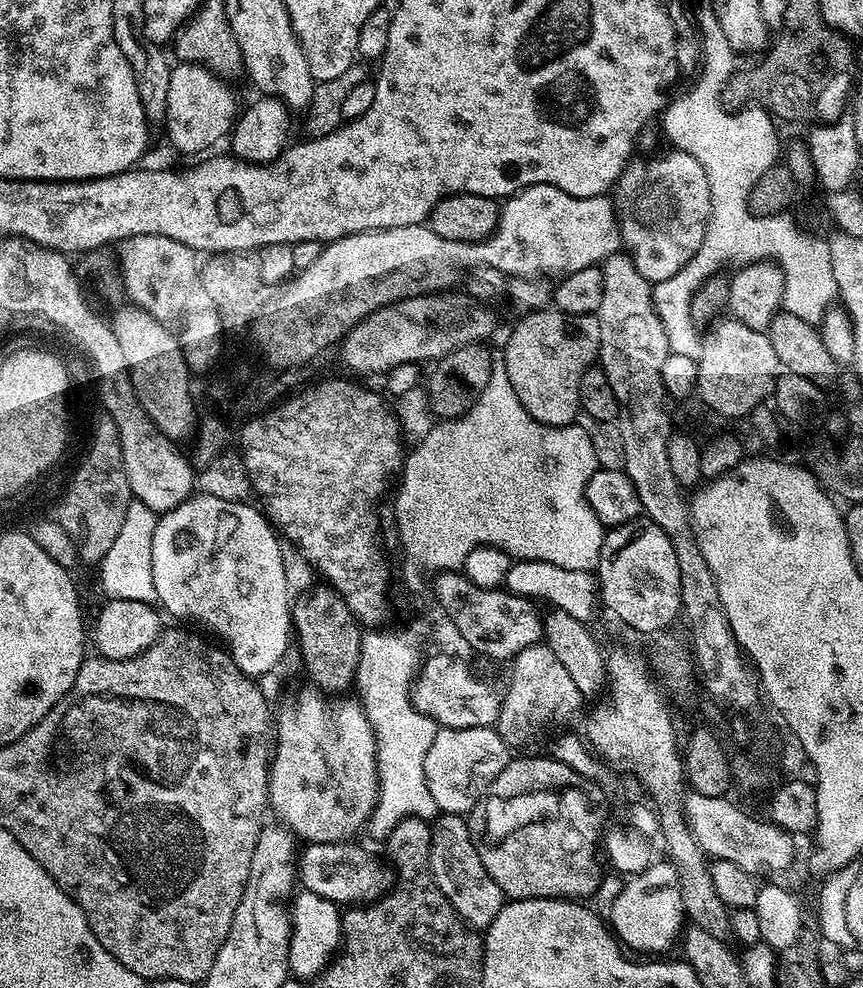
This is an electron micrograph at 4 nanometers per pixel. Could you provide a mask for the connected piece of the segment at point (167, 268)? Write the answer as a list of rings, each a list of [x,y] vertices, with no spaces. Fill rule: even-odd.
[[[132,236],[118,244],[120,268],[124,273],[127,299],[149,312],[155,320],[172,322],[198,292],[198,253],[190,246],[165,236]]]

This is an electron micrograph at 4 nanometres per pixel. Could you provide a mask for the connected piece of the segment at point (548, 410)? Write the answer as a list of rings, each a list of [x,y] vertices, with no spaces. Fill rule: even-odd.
[[[532,310],[529,316],[524,316],[512,328],[512,333],[508,336],[508,341],[504,344],[504,357],[502,363],[506,370],[506,378],[510,378],[510,386],[514,386],[514,394],[518,394],[518,402],[522,402],[524,409],[529,412],[535,420],[543,424],[549,424],[555,428],[560,428],[564,424],[571,424],[577,419],[578,413],[581,411],[580,406],[580,379],[586,369],[593,367],[597,363],[600,355],[600,327],[598,326],[598,318],[596,315],[591,316],[568,316],[559,310],[551,310],[552,312],[536,312],[540,310]]]

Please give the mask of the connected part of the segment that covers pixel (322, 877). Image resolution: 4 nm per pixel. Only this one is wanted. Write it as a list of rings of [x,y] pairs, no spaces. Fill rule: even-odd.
[[[356,842],[309,843],[298,856],[298,880],[303,891],[313,892],[337,906],[364,906],[375,902],[390,888],[390,872]]]

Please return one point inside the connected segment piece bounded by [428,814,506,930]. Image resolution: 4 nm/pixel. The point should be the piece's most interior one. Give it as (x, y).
(457, 871)

